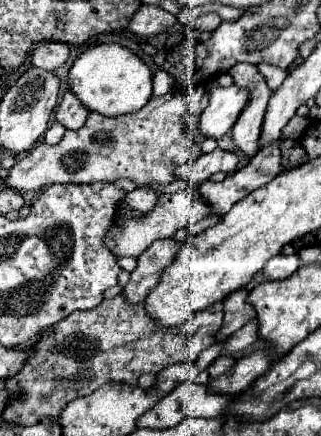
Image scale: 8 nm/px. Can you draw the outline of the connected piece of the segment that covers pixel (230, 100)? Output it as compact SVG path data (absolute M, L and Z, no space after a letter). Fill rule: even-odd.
M241 86L229 88L209 88L211 94L209 106L203 110L201 118L195 122L195 128L205 136L221 138L227 130L233 128L239 114L249 104L251 92Z

